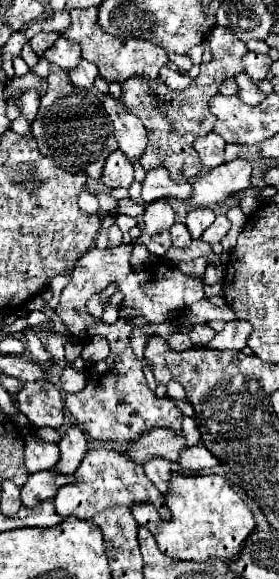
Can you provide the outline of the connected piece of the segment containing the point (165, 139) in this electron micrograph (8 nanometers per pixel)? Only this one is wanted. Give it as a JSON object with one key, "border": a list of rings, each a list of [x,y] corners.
{"border":[[[213,27],[209,35],[209,45],[211,45],[213,59],[201,65],[201,75],[195,79],[191,87],[183,91],[169,89],[163,79],[141,79],[141,75],[135,75],[133,79],[127,79],[123,83],[121,99],[127,111],[137,115],[147,129],[149,143],[145,147],[145,155],[141,155],[141,161],[139,161],[145,171],[165,165],[167,169],[171,169],[171,177],[177,181],[197,179],[201,171],[201,161],[197,159],[193,141],[213,131],[215,119],[213,119],[213,113],[209,111],[209,99],[219,91],[219,85],[225,79],[245,71],[241,67],[241,59],[247,53],[247,45],[241,43],[231,31],[225,31],[223,27]]]}

